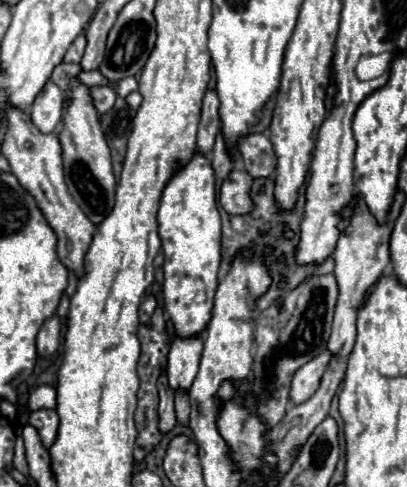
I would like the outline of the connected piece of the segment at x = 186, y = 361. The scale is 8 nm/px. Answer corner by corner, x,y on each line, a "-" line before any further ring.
202,335
176,337
168,351
168,381
172,389
188,389
196,377
204,339

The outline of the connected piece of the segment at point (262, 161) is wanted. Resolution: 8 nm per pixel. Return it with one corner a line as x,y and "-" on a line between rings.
254,133
254,135
240,139
238,149
240,149
240,155
242,155
244,167
252,177
266,179
266,177
274,175
276,155
274,155
272,143
268,141
266,135

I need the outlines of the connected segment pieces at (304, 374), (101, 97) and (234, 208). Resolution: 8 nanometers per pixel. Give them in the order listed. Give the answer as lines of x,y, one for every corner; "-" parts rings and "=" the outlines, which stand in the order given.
326,349
296,371
296,375
292,379
292,389
290,389
290,397
296,405
308,401
316,393
316,389
320,387
320,379
324,375
324,371
328,369
330,359
332,359
332,353
=
110,85
90,87
90,97
92,97
92,105
96,107
98,115
104,115
106,111
110,111
114,101
116,101
116,93
114,93
114,89
=
234,169
220,189
220,203
230,215
246,215
254,209
250,189
254,179
246,171

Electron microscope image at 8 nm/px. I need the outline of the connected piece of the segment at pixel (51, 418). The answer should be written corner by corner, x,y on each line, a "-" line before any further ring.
38,409
30,413
28,421
38,429
42,445
50,449
56,439
56,431
58,431
58,413
54,409

